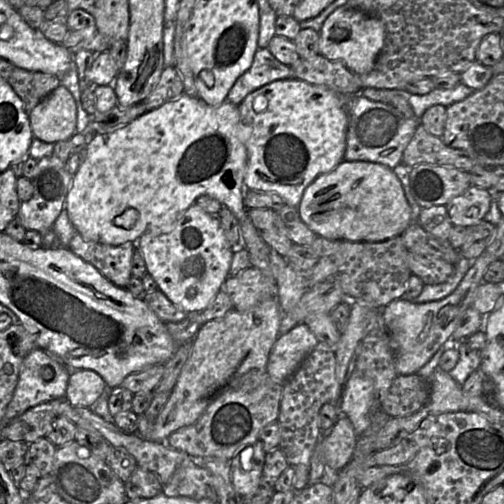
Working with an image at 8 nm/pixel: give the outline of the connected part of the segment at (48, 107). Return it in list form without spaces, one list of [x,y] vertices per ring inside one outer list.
[[[61,84],[29,112],[33,137],[46,143],[68,141],[76,133],[77,108]]]

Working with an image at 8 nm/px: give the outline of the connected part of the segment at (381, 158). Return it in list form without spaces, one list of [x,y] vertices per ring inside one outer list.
[[[361,94],[348,98],[347,110],[345,161],[369,161],[392,169],[402,163],[404,150],[420,125],[419,119],[407,118],[391,104],[372,101]]]

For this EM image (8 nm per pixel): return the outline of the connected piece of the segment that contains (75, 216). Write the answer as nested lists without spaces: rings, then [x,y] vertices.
[[[184,93],[178,98],[147,111],[136,119],[95,134],[86,146],[86,156],[76,173],[65,201],[65,209],[76,232],[82,237],[112,246],[134,242],[152,229],[175,224],[177,219],[195,203],[199,196],[207,195],[229,208],[241,221],[241,242],[251,254],[267,255],[270,246],[259,236],[251,219],[245,215],[244,175],[247,151],[240,138],[238,105],[225,100],[219,106],[210,106],[199,97]]]

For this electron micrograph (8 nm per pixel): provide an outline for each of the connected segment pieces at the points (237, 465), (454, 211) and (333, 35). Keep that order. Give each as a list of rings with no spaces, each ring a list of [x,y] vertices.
[[[258,441],[245,447],[230,460],[232,483],[243,499],[252,497],[261,488],[266,454],[263,444]]]
[[[471,185],[445,206],[453,225],[469,227],[480,223],[490,210],[493,190]]]
[[[346,4],[338,7],[325,20],[320,31],[319,54],[331,61],[341,62],[357,75],[366,74],[373,69],[385,37],[383,21]]]

